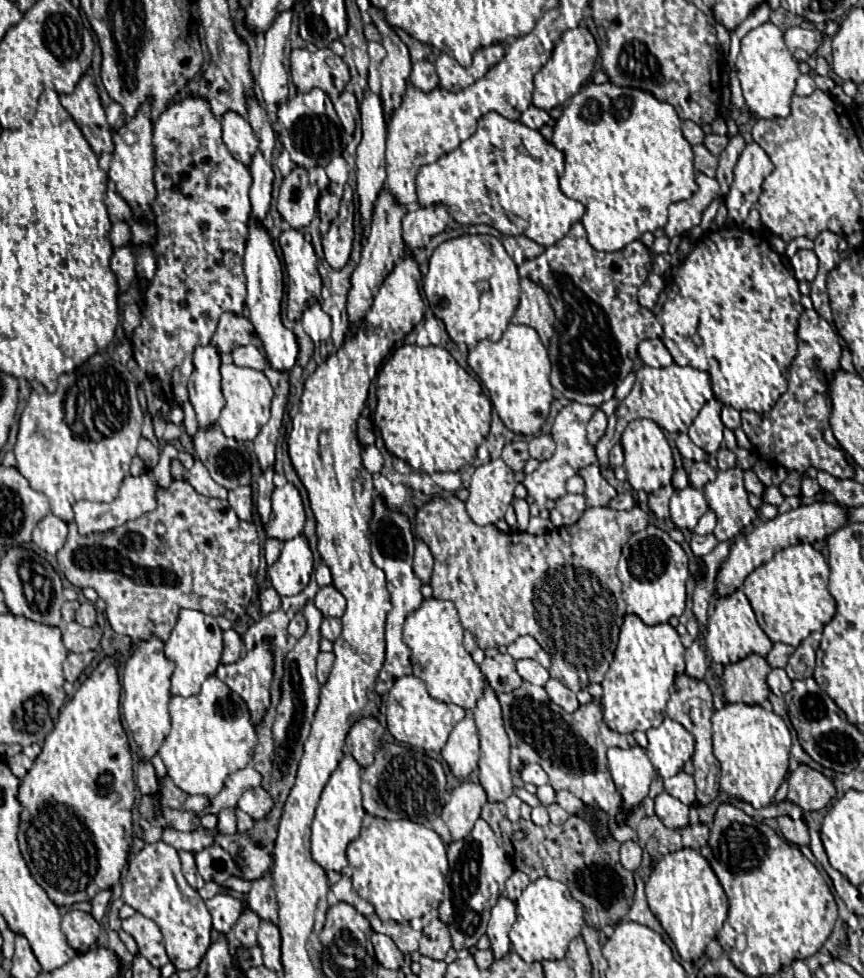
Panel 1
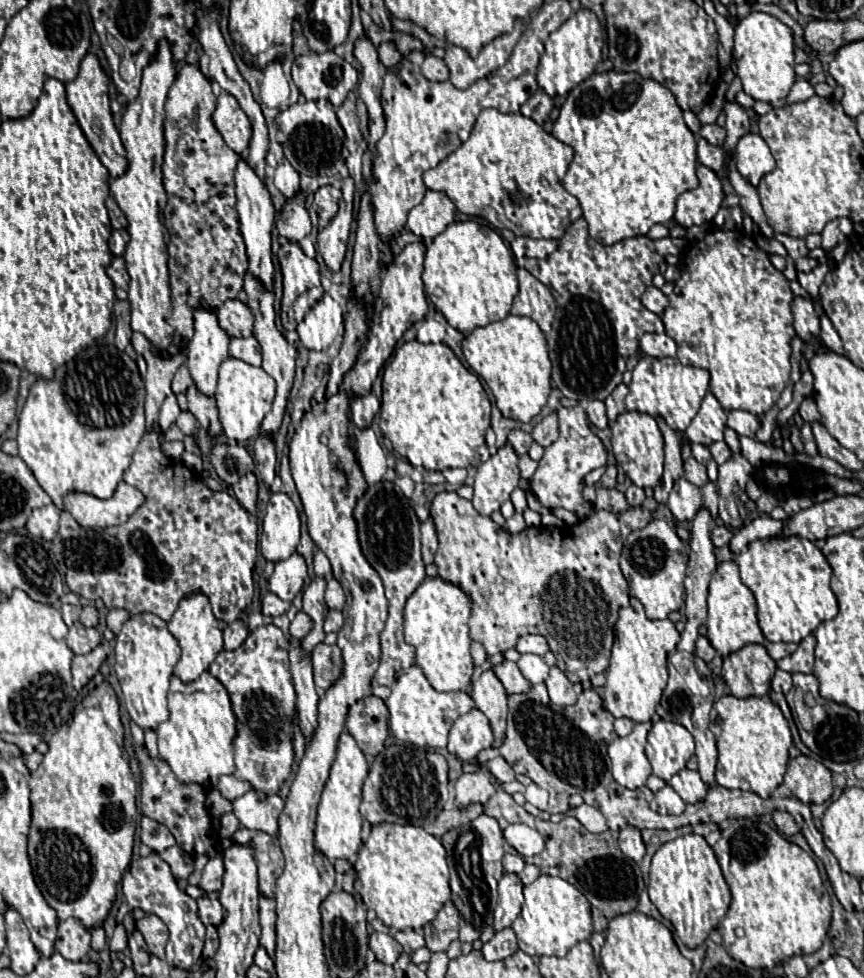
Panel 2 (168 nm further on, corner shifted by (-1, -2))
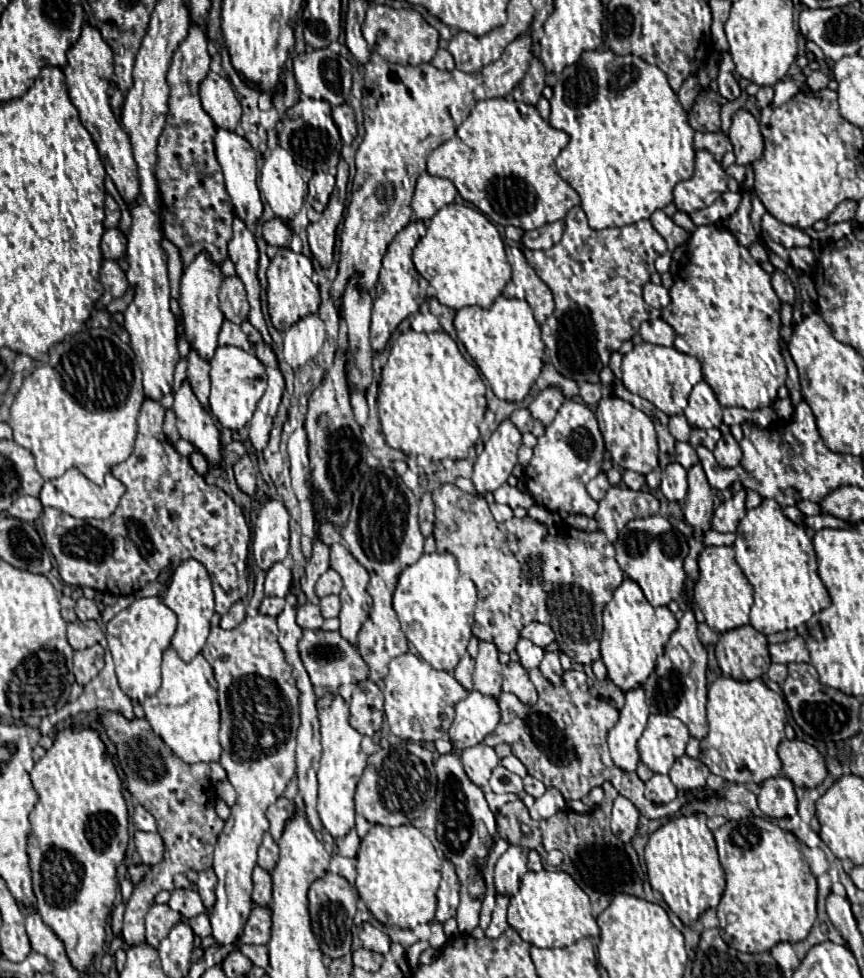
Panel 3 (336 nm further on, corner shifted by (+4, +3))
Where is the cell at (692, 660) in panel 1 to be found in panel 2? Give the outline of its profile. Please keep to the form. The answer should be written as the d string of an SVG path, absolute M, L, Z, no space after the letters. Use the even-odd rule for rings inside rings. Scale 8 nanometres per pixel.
M700 636L696 642L696 656L700 656L704 662L710 662L714 658L714 654L716 654L716 650L712 648L710 640L706 636Z

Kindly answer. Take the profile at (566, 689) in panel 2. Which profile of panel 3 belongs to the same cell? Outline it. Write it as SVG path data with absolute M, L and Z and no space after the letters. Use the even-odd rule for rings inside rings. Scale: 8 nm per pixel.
M545 651L545 657L543 657L539 669L541 669L541 673L545 675L547 681L551 681L553 685L561 685L563 667L561 667L561 663L559 663L559 655L557 655L557 653Z

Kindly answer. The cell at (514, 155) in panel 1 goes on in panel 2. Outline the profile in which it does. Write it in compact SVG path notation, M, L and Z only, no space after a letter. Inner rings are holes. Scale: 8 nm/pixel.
M484 108L470 138L436 168L426 170L424 184L446 192L462 214L482 218L496 230L508 228L516 236L530 238L560 238L566 226L582 216L580 202L562 186L572 154L568 144L556 140L532 118Z

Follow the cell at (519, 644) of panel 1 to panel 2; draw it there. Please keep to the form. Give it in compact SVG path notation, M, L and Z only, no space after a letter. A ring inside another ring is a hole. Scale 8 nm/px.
M526 634L518 640L518 646L516 650L520 654L526 654L526 652L532 652L532 654L538 654L538 656L544 656L550 648L548 648L548 640L540 634Z

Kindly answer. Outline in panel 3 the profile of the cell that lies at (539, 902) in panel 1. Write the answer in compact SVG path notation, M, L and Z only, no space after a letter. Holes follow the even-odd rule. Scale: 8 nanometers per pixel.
M561 869L525 873L519 893L513 895L509 901L507 921L521 935L523 941L535 947L567 947L581 937L599 935L597 921L591 915L589 897Z

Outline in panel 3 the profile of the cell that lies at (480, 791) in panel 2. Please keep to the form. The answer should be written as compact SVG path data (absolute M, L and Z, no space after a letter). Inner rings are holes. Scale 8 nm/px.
M477 743L475 747L469 747L461 751L461 763L467 773L467 777L477 785L477 787L487 787L489 775L493 767L499 763L495 751L483 743Z

